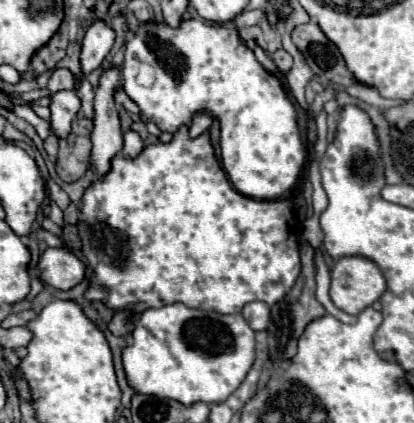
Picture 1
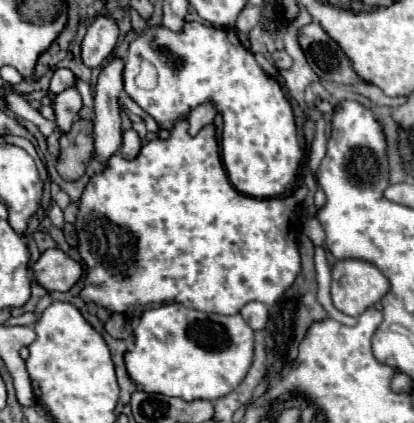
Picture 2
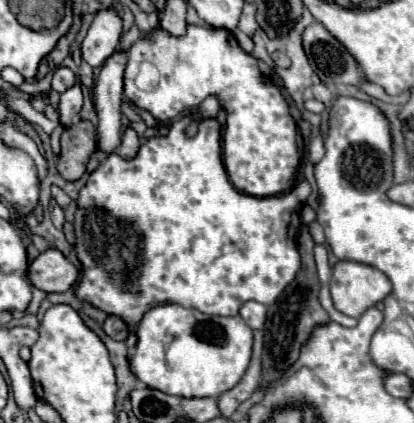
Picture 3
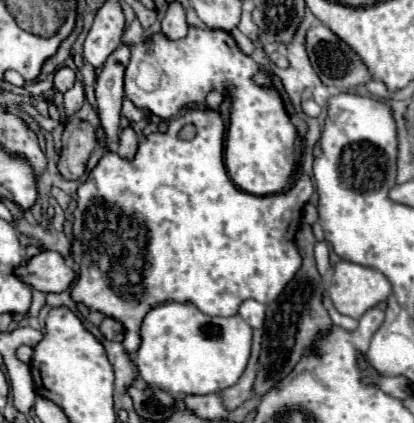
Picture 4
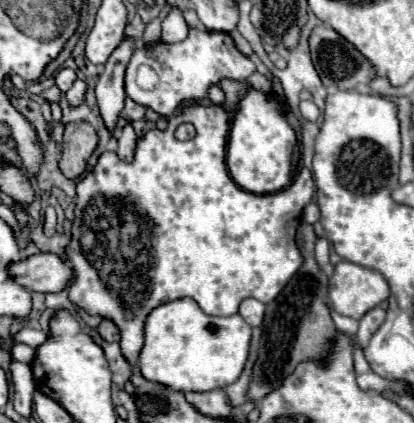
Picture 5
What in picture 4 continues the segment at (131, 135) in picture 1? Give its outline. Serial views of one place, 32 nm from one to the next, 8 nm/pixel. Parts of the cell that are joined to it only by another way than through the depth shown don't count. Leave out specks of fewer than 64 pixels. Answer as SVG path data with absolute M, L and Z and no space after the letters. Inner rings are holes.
M126 126L126 128L120 132L118 156L124 158L124 160L132 160L134 154L136 154L136 148L138 148L138 136L136 136L136 132L132 130L132 126Z

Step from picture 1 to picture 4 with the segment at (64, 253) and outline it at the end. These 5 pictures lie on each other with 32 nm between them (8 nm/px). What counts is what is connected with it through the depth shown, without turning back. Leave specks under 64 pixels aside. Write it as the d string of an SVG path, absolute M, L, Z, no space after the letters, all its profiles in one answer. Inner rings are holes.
M40 252L16 266L16 274L24 278L24 284L40 292L64 292L76 278L74 268L68 266L58 252Z

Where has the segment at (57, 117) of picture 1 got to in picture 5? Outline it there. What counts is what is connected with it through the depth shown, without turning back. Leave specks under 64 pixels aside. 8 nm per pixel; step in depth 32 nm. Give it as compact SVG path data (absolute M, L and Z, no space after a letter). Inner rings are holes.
M76 80L76 82L74 82L74 86L66 92L68 102L70 102L70 104L74 104L74 106L82 104L82 102L84 102L84 96L86 96L86 88L88 88L88 84L86 84L84 80Z

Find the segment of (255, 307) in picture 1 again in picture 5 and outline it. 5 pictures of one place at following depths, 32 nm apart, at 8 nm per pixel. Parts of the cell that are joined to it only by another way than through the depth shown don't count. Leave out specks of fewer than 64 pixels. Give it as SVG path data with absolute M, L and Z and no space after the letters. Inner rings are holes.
M246 298L240 304L240 316L250 324L250 326L260 326L264 320L264 304L254 300L254 298Z

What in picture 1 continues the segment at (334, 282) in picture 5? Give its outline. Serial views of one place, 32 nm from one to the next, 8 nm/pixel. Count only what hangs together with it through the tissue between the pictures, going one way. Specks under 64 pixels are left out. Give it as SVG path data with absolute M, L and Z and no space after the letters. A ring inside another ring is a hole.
M350 256L336 260L332 268L332 302L346 314L360 314L386 292L386 278L380 268L366 258Z

